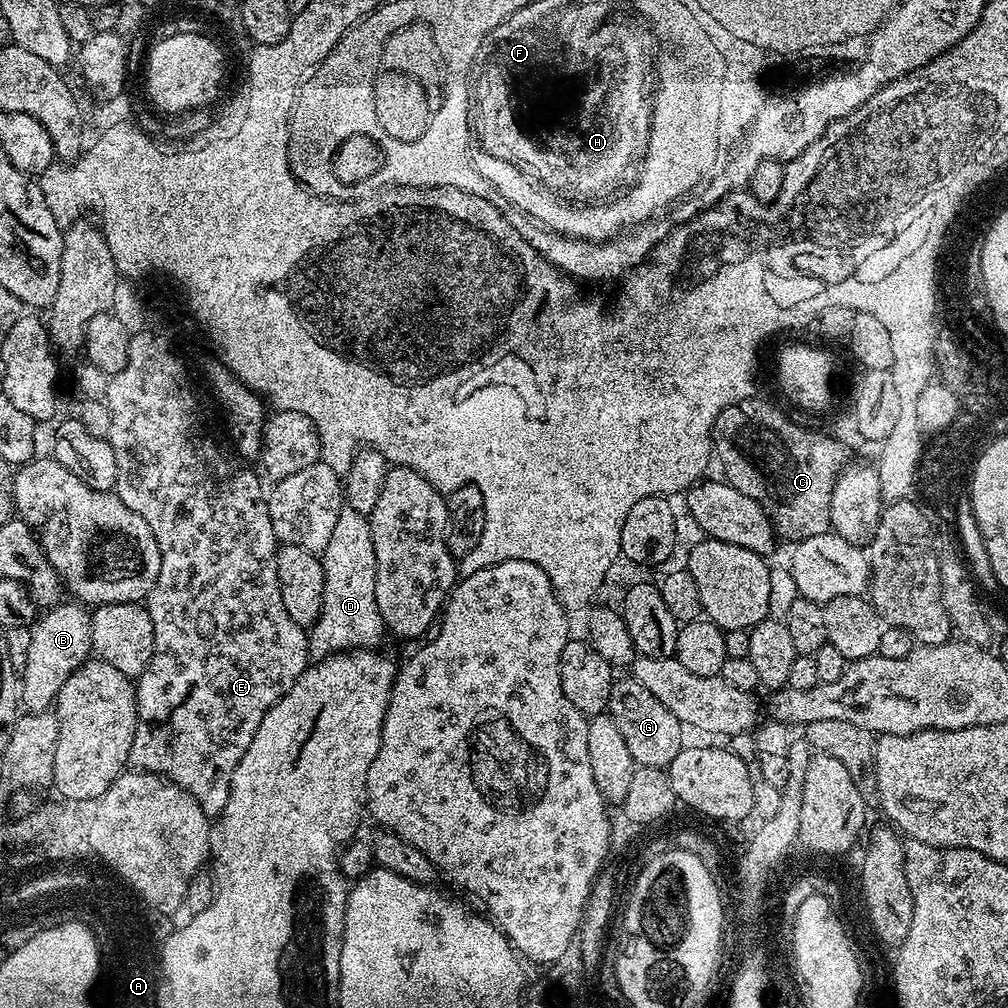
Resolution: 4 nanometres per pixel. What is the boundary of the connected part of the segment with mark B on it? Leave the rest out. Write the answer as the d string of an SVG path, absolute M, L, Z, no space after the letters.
M61 602L56 607L47 609L31 625L30 650L26 654L26 662L18 680L18 696L28 712L43 712L51 709L66 678L70 678L70 674L89 659L92 652L89 613L79 603L68 603Z

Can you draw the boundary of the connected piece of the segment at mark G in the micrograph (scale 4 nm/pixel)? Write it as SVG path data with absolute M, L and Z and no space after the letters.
M613 679L606 714L618 728L618 734L622 734L630 758L634 758L641 768L667 769L685 743L685 729L680 720L674 718L674 714L670 714L670 710L666 710L666 706L662 706L662 702L658 702L658 698L654 698L654 694L650 694L650 690L646 690L646 686L637 680Z

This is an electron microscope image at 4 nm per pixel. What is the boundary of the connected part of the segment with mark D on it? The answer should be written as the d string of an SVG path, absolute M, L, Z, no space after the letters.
M347 506L341 507L338 523L330 534L330 542L322 553L324 593L322 610L310 629L308 651L313 661L323 660L333 652L347 652L353 648L375 649L386 629L378 614L374 598L376 559L374 538L370 538L368 516Z

